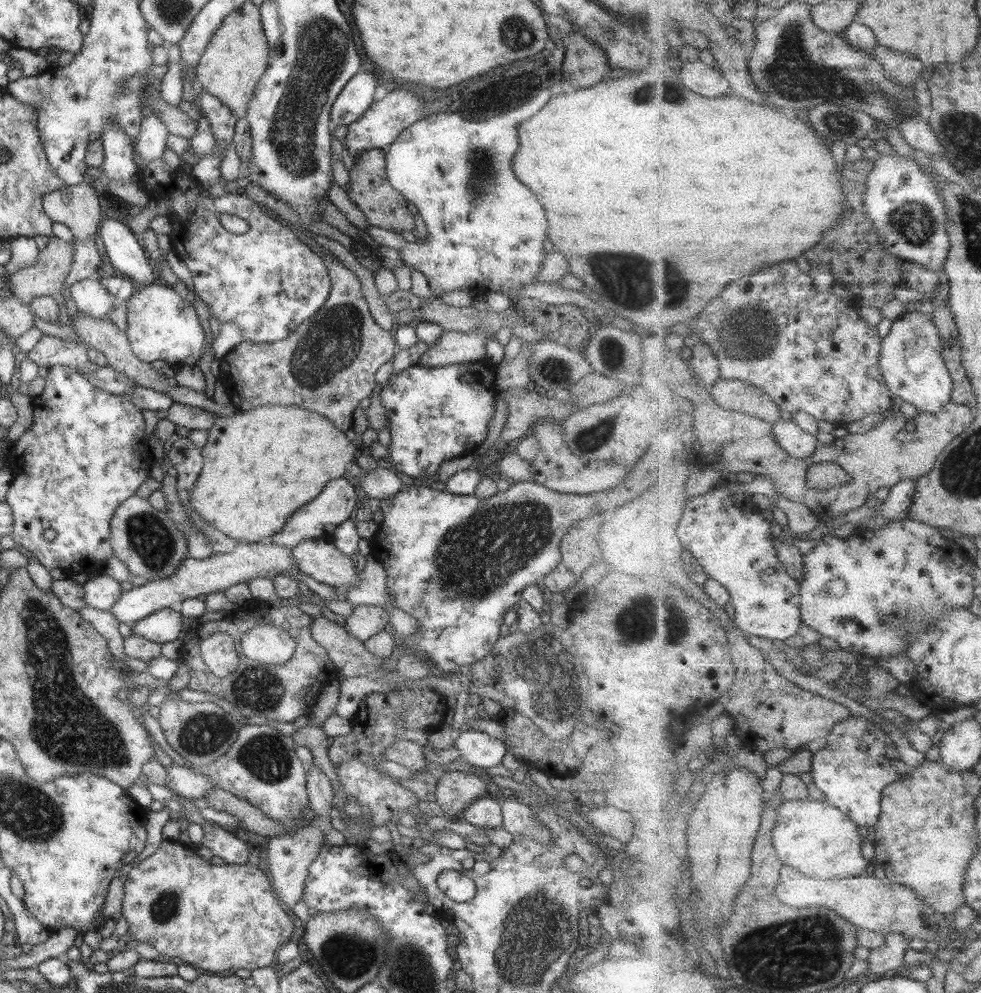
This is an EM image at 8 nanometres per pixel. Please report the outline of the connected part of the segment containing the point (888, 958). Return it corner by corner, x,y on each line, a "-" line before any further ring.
899,932
887,934
886,943
870,951
866,974
881,975
889,970
904,971
903,954
907,952
910,940
911,938

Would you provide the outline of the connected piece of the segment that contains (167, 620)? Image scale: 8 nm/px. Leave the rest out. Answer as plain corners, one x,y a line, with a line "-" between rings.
164,609
149,614
133,624
131,634
162,645
177,639
184,627
186,627
186,622
181,618
179,610

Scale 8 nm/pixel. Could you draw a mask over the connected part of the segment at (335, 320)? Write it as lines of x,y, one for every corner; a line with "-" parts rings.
321,255
325,263
331,288
327,300
317,312
304,320
287,338
277,342
251,343
241,341
220,359
220,373
216,377
221,382
230,405
245,412
259,406
283,404
297,406
303,410
324,416
339,432
345,432
353,427
352,414
359,401
371,396
376,384
375,371
393,359
398,350
395,340
389,331
383,330
374,323
368,311
368,306
362,295
361,285
356,274
341,266
335,258

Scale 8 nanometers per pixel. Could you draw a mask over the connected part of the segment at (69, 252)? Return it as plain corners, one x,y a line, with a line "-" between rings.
48,237
47,246
39,250
37,261
20,268
7,278
7,287
18,301
26,305
36,296
61,298
63,282
73,261
73,244
58,237

